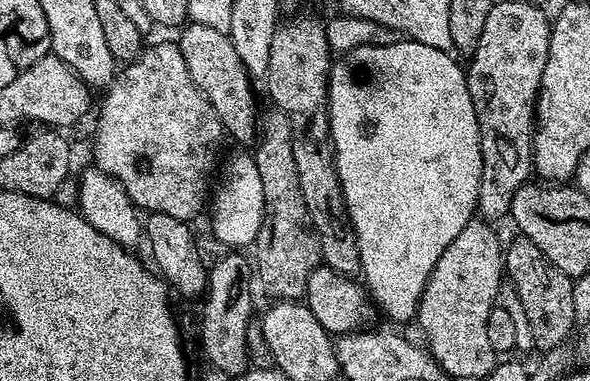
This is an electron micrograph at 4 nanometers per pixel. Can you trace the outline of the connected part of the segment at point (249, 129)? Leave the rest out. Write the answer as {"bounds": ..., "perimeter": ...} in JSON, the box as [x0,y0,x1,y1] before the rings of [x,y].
{"bounds":[176,23,260,145],"perimeter":[[[187,23],[181,32],[182,37],[177,37],[176,43],[184,54],[192,82],[200,94],[204,94],[212,110],[216,110],[229,139],[231,136],[242,144],[253,145],[260,132],[260,111],[254,101],[254,88],[250,85],[252,77],[246,71],[244,62],[240,62],[240,54],[236,54],[236,46],[232,46],[229,35],[220,30],[212,30],[212,26],[192,23]]]}

